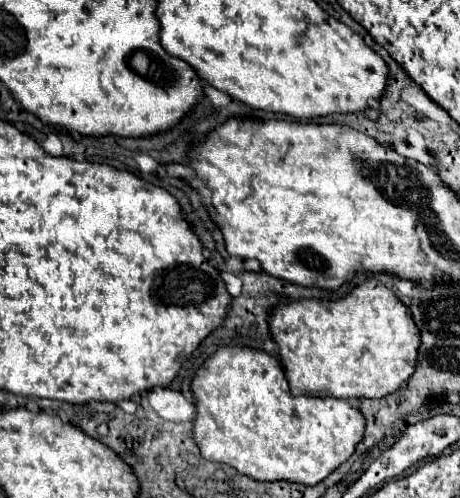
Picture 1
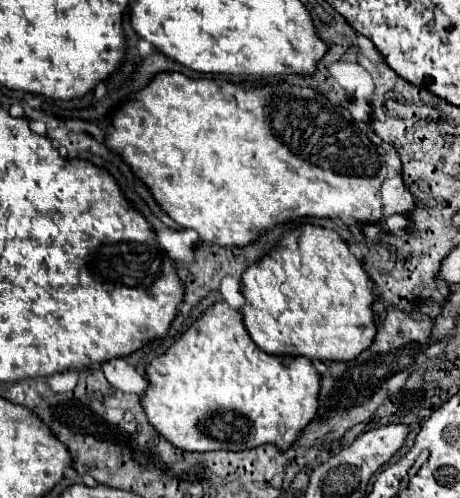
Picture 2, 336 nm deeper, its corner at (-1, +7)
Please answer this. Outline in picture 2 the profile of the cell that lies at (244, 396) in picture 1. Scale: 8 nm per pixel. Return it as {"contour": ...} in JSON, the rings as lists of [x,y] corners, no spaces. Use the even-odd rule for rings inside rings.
{"contour":[[[216,303],[148,369],[148,391],[142,397],[150,423],[174,447],[184,451],[242,451],[258,445],[276,445],[288,451],[300,433],[318,417],[320,409],[320,375],[308,359],[274,357],[256,347],[250,339],[242,313],[228,303]]]}

